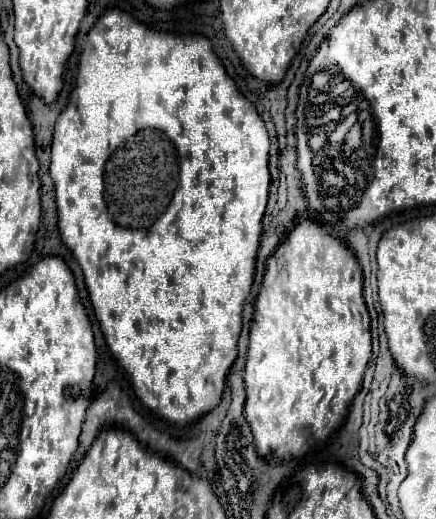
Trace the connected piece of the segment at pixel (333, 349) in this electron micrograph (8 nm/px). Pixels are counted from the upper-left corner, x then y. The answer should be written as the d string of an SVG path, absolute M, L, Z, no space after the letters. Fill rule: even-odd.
M298 220L290 232L284 234L282 242L276 246L276 250L266 260L266 272L260 286L260 294L254 302L254 316L250 326L250 344L246 354L246 370L244 370L244 382L246 382L246 406L244 416L252 428L254 446L260 456L276 456L276 460L286 460L290 456L304 456L310 448L310 438L318 432L318 438L326 440L330 432L334 432L342 420L348 414L348 406L352 398L358 394L362 386L362 376L366 370L366 364L370 360L370 316L366 310L364 294L362 294L362 268L354 256L354 252L338 238L332 238L328 230L314 222L314 220Z

